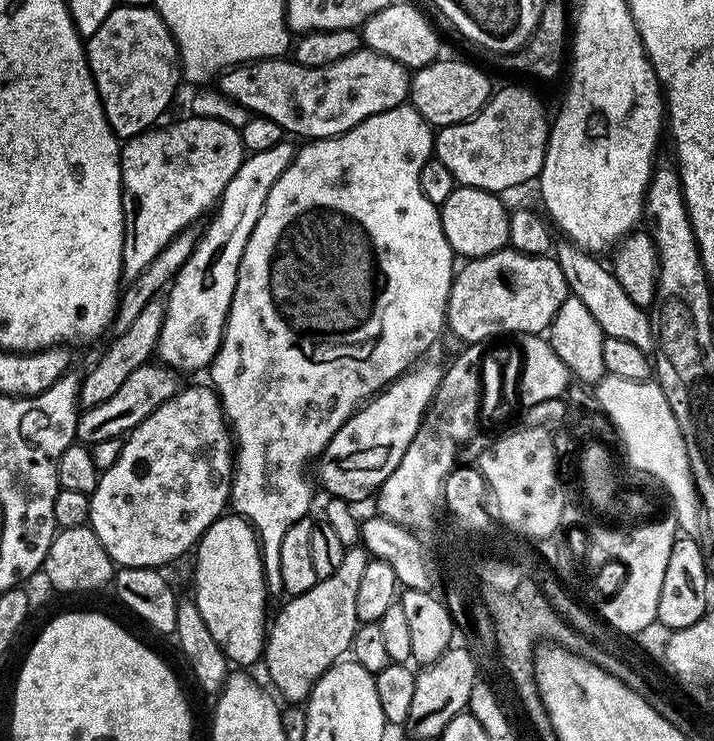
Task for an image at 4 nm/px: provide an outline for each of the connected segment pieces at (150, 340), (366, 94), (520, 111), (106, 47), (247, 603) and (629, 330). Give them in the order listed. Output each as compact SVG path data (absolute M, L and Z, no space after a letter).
M154 299L138 313L138 319L127 328L126 334L115 337L112 345L96 360L96 365L87 373L83 373L80 381L81 409L96 407L102 402L109 401L122 384L126 382L134 370L138 370L144 364L153 359L156 351L156 342L162 334L162 322L164 321L164 304L159 299Z
M363 46L346 58L338 58L338 62L313 68L297 64L292 58L251 60L249 64L235 64L228 71L220 73L218 83L221 93L241 104L249 113L270 118L282 126L284 133L305 136L303 139L308 142L340 136L358 126L358 122L405 103L410 96L409 69L394 62L394 58L386 58L386 54L378 54Z
M520 86L500 87L489 97L476 116L466 123L451 124L439 129L434 136L435 159L449 167L459 185L469 188L486 189L497 194L537 179L545 161L545 147L548 145L550 122L537 96Z
M124 2L113 8L106 22L102 22L102 26L98 26L98 30L87 37L86 51L88 68L92 71L106 122L110 122L112 133L117 138L131 138L153 127L159 121L156 119L171 106L172 99L176 96L176 87L182 84L180 52L166 22L162 22L155 7L130 6Z
M219 516L202 535L194 549L196 569L192 572L192 588L198 606L214 642L222 646L229 661L236 666L248 666L264 655L266 625L270 620L268 584L264 581L264 563L260 540L251 524L242 516Z
M571 242L557 243L554 248L554 259L562 270L562 274L568 283L568 290L571 295L578 298L578 302L586 305L586 310L590 310L590 315L594 317L594 322L604 331L605 336L610 338L622 338L625 342L630 342L633 346L638 346L638 350L651 353L654 348L654 324L649 313L622 290L618 278L614 275L611 267L607 263L599 264L597 257L591 252L585 252L583 248Z

